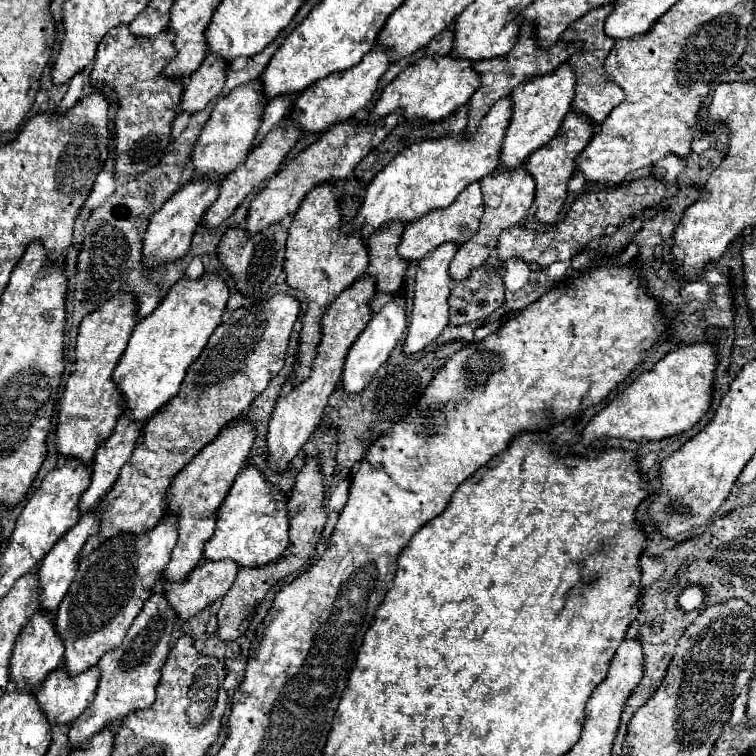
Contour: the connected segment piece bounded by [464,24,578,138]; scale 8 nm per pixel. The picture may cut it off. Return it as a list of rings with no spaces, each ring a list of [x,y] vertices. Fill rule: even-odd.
[[[522,24],[520,28],[520,36],[516,40],[516,44],[512,46],[512,50],[506,54],[506,56],[500,56],[500,58],[492,58],[492,60],[482,60],[482,62],[476,62],[474,64],[474,70],[480,78],[480,86],[478,86],[478,92],[472,94],[470,102],[468,102],[468,126],[464,130],[464,136],[468,138],[468,134],[476,132],[482,116],[492,108],[492,104],[496,104],[500,98],[506,98],[510,96],[510,92],[522,84],[522,82],[528,82],[530,78],[538,76],[542,68],[542,74],[550,74],[554,72],[558,66],[562,66],[574,52],[576,52],[576,44],[566,44],[566,42],[558,42],[550,48],[540,48],[536,46],[534,42],[534,32],[532,32],[532,26],[530,24]]]

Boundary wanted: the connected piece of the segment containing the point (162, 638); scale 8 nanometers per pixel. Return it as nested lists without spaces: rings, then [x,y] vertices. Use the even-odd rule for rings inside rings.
[[[156,592],[144,602],[144,608],[140,610],[140,616],[136,616],[136,620],[132,622],[132,628],[128,630],[124,642],[100,660],[100,664],[98,664],[100,682],[98,682],[96,698],[70,724],[70,730],[68,730],[70,750],[88,748],[90,738],[96,732],[102,732],[104,728],[112,728],[118,722],[122,722],[124,716],[128,716],[130,712],[144,710],[144,708],[150,708],[154,704],[156,684],[160,680],[160,670],[162,670],[166,656],[168,656],[168,650],[170,650],[174,620],[176,620],[176,616],[174,616],[170,604],[166,602],[164,594]],[[124,662],[132,662],[132,670]]]

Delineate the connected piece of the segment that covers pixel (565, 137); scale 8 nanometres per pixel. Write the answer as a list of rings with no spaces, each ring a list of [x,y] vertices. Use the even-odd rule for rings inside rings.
[[[570,112],[570,114],[566,114],[566,118],[564,118],[558,134],[552,138],[552,142],[548,142],[546,146],[532,152],[532,156],[528,156],[524,166],[536,182],[536,196],[534,196],[536,212],[534,212],[534,216],[538,218],[540,224],[546,226],[546,224],[556,222],[556,216],[566,200],[566,184],[574,174],[574,160],[584,150],[584,146],[590,142],[592,134],[594,134],[592,122],[588,118],[582,118],[580,114]]]

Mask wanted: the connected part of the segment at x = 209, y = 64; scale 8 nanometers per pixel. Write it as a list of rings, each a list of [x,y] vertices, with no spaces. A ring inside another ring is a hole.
[[[206,56],[204,62],[184,86],[180,108],[182,112],[196,114],[206,108],[206,104],[220,94],[226,80],[226,64],[214,56]]]

